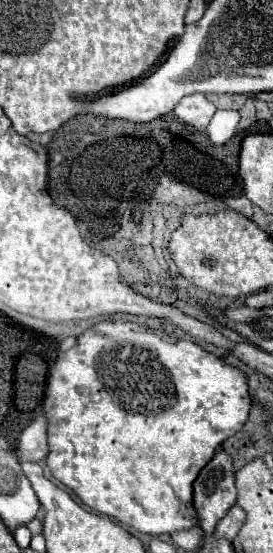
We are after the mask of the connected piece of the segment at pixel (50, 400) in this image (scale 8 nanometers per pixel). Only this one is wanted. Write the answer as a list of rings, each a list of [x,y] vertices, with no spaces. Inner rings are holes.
[[[102,321],[82,333],[76,341],[76,345],[64,353],[64,357],[56,359],[56,363],[50,367],[48,373],[48,385],[46,385],[46,399],[44,399],[44,411],[48,417],[48,467],[52,469],[52,475],[74,489],[74,493],[92,509],[112,515],[120,519],[122,523],[132,525],[140,533],[148,535],[170,535],[174,531],[186,531],[192,527],[198,527],[198,513],[192,509],[192,481],[196,481],[196,473],[208,465],[208,461],[214,457],[216,449],[236,433],[236,429],[242,429],[242,425],[248,419],[250,409],[250,395],[246,377],[240,369],[222,363],[216,355],[204,351],[194,341],[178,339],[168,333],[158,333],[158,329],[140,327],[136,323],[122,323],[122,321]]]

